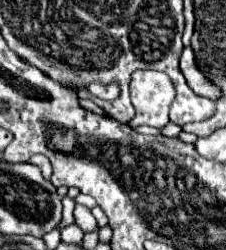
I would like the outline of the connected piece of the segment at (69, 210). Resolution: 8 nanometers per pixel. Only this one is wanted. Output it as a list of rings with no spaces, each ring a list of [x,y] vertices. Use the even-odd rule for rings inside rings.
[[[63,196],[63,222],[59,224],[59,228],[73,224],[73,210],[75,210],[75,200],[71,196]]]

